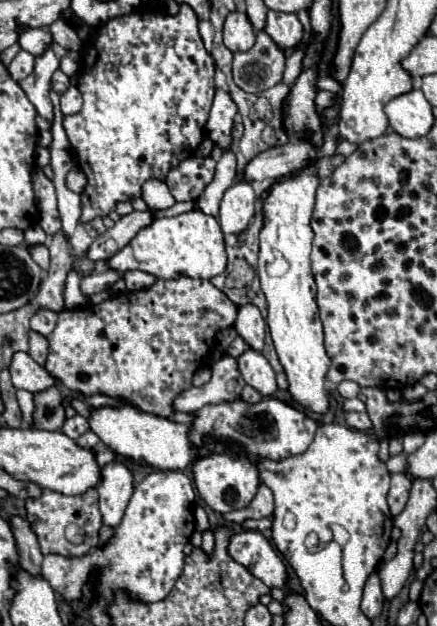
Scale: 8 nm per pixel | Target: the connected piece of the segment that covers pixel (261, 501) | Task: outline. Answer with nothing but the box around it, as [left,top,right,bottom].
[223,485,273,525]

